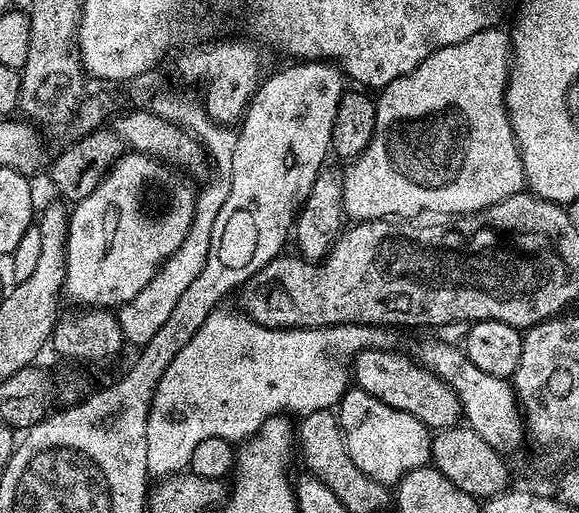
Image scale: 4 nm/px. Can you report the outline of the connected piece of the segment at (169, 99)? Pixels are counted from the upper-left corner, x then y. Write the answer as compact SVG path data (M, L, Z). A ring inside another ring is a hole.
M156 90L152 94L150 106L160 116L171 122L179 123L201 143L207 154L210 170L212 168L212 179L204 187L202 185L199 187L194 220L190 224L190 232L186 232L186 240L182 240L178 252L174 252L167 258L154 276L154 280L150 280L150 284L146 284L146 288L142 288L142 292L138 292L138 296L134 296L134 300L119 307L118 317L125 343L132 345L133 342L136 348L143 348L150 340L154 340L158 328L162 328L162 324L166 324L166 320L170 320L170 312L174 312L174 304L178 304L182 292L186 292L186 288L190 288L190 283L196 279L198 272L202 272L202 268L206 264L209 256L210 232L214 232L214 220L218 220L218 212L222 208L222 204L226 204L226 196L230 196L234 144L237 135L237 131L231 125L214 121L204 109L204 103L197 95L195 98L194 95L187 94L184 90L170 92Z

